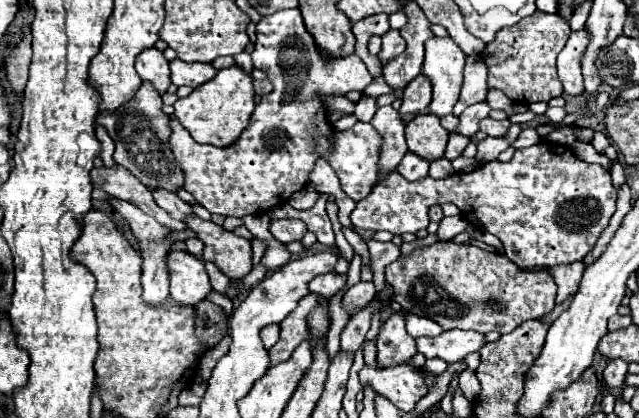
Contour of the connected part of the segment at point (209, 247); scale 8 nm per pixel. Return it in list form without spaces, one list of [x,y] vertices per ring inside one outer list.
[[[188,216],[186,226],[204,242],[202,260],[214,262],[230,280],[242,280],[252,270],[252,244],[214,222]]]

